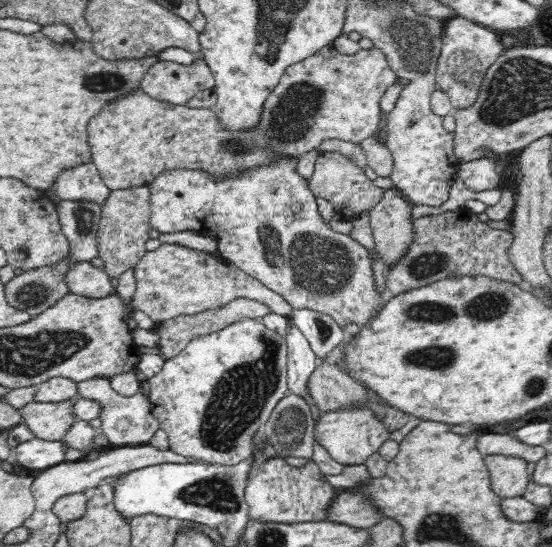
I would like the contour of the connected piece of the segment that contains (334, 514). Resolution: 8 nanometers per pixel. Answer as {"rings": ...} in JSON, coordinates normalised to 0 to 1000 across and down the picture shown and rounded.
{"rings":[[[625,898],[594,925],[591,952],[645,967],[667,967],[678,956],[688,956],[688,938],[678,931],[656,903]]]}

